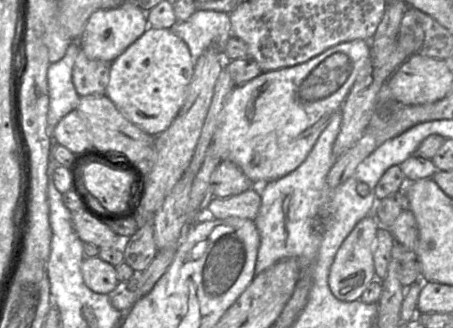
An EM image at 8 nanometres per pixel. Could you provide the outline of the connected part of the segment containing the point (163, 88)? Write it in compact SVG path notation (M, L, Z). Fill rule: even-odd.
M149 26L133 44L112 62L105 95L129 121L151 136L157 136L171 125L183 107L194 74L194 65L195 61L189 48L180 37L170 29Z

